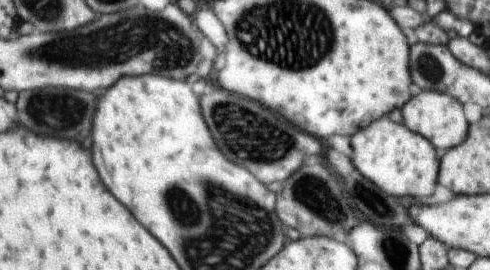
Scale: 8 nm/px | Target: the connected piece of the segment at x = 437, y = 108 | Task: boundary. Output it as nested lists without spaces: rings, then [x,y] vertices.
[[[422,89],[422,92],[414,94],[400,108],[402,114],[402,124],[410,131],[416,132],[424,139],[428,140],[438,150],[449,150],[460,145],[466,138],[466,120],[462,116],[462,108],[458,100],[451,98],[441,91]]]

